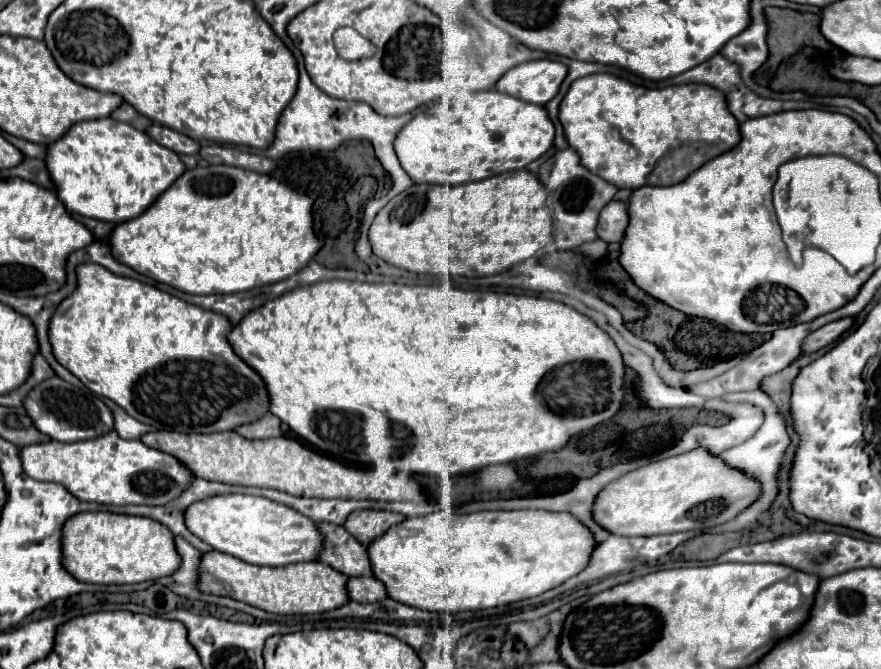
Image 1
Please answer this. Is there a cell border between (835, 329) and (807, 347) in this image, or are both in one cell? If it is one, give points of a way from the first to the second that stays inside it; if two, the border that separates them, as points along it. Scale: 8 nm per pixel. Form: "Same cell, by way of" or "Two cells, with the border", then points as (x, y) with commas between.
Same cell, by way of (819, 334)

